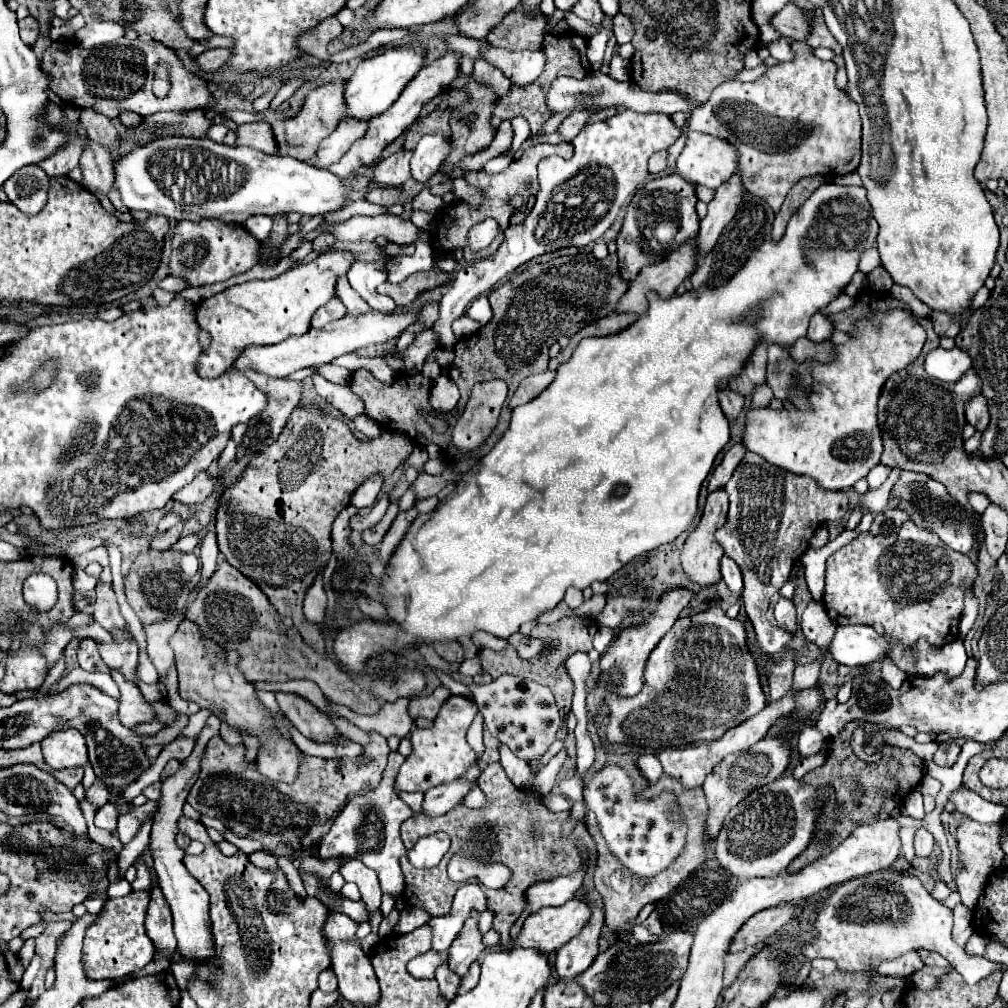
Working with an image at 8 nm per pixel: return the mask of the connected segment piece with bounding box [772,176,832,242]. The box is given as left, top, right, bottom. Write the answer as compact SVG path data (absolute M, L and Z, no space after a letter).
M808 176L804 180L800 180L798 184L792 186L790 194L786 196L784 204L782 204L782 210L776 214L776 220L774 220L774 228L772 228L772 242L778 242L782 236L784 236L784 230L786 230L786 224L788 220L792 218L792 214L804 204L804 200L824 182L832 182L832 178L822 178L822 176Z

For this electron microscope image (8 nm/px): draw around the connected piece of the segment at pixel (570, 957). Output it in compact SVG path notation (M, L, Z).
M584 896L584 902L592 910L588 924L580 930L578 936L574 936L574 940L564 944L556 952L554 968L561 980L574 979L582 974L592 964L592 960L598 956L598 938L604 926L604 908L588 896Z

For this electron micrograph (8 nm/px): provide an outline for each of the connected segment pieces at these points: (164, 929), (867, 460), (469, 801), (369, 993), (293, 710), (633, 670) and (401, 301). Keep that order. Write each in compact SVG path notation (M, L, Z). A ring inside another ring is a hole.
M152 878L152 888L150 888L150 906L146 914L146 932L156 946L156 958L148 966L144 966L138 972L138 976L166 972L170 968L168 958L176 950L176 936L172 932L172 914L154 878Z
M900 308L888 312L876 312L868 318L870 320L866 320L864 324L860 324L860 320L852 324L854 330L850 332L848 342L834 348L834 358L830 362L822 364L816 360L806 360L806 364L812 366L812 386L808 394L810 408L784 406L782 410L774 410L766 406L766 408L750 408L746 412L742 444L748 450L764 456L770 464L778 464L784 470L812 476L826 490L852 488L880 462L882 436L876 420L876 402L880 390L894 372L904 370L920 356L920 350L926 342L926 332L908 310L900 310Z
M476 784L470 793L464 798L463 803L473 809L486 807L490 804L490 800L486 797L479 785Z
M328 908L328 918L322 926L322 934L324 934L324 942L328 946L328 954L332 960L332 970L338 976L338 990L346 1000L352 1002L362 1002L362 1004L376 1004L376 1000L380 998L380 986L374 974L374 968L370 964L370 956L362 952L360 948L360 940L356 938L356 928L358 922L354 922L352 918L348 918L342 912L336 912L332 908Z
M276 692L276 702L284 716L288 716L290 724L300 730L308 740L314 742L334 742L334 740L346 740L338 734L336 726L320 714L306 698L294 694L294 692Z
M670 590L666 592L660 600L658 600L658 606L656 610L646 616L642 620L642 628L624 628L614 644L610 644L610 648L606 650L606 654L602 656L600 660L600 674L598 674L598 680L596 680L596 686L588 692L588 698L586 698L586 710L588 710L588 716L594 718L600 704L606 700L608 694L616 694L616 696L634 696L640 692L642 688L642 678L644 678L644 668L646 668L646 660L652 652L652 648L660 642L660 638L668 632L668 628L672 628L672 624L678 620L678 614L682 608L688 606L688 602L692 600L692 592L690 590ZM618 668L620 670L620 678L612 676L612 670Z
M416 272L412 276L408 276L404 282L400 284L392 284L392 282L384 282L378 292L380 294L386 294L390 296L396 306L400 308L406 308L414 302L414 298L426 290L434 290L438 286L444 286L446 282L451 280L450 274L444 274L444 272Z

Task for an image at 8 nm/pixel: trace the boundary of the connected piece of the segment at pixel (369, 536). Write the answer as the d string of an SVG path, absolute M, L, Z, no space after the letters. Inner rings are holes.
M390 502L390 506L388 506L384 518L382 518L378 524L374 524L372 528L368 528L368 530L362 532L362 540L364 540L366 544L378 544L378 542L384 538L384 534L388 532L388 528L390 528L390 524L392 524L392 520L396 518L398 512L400 512L398 502Z

